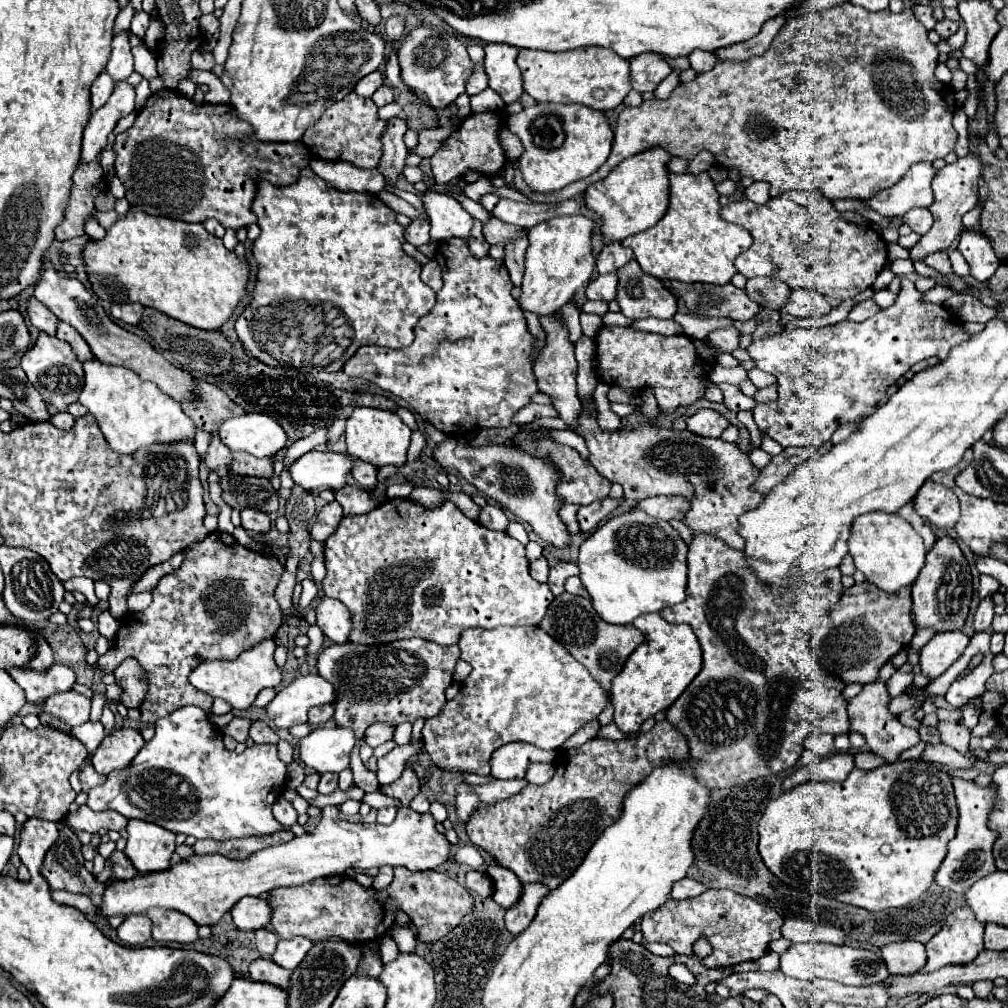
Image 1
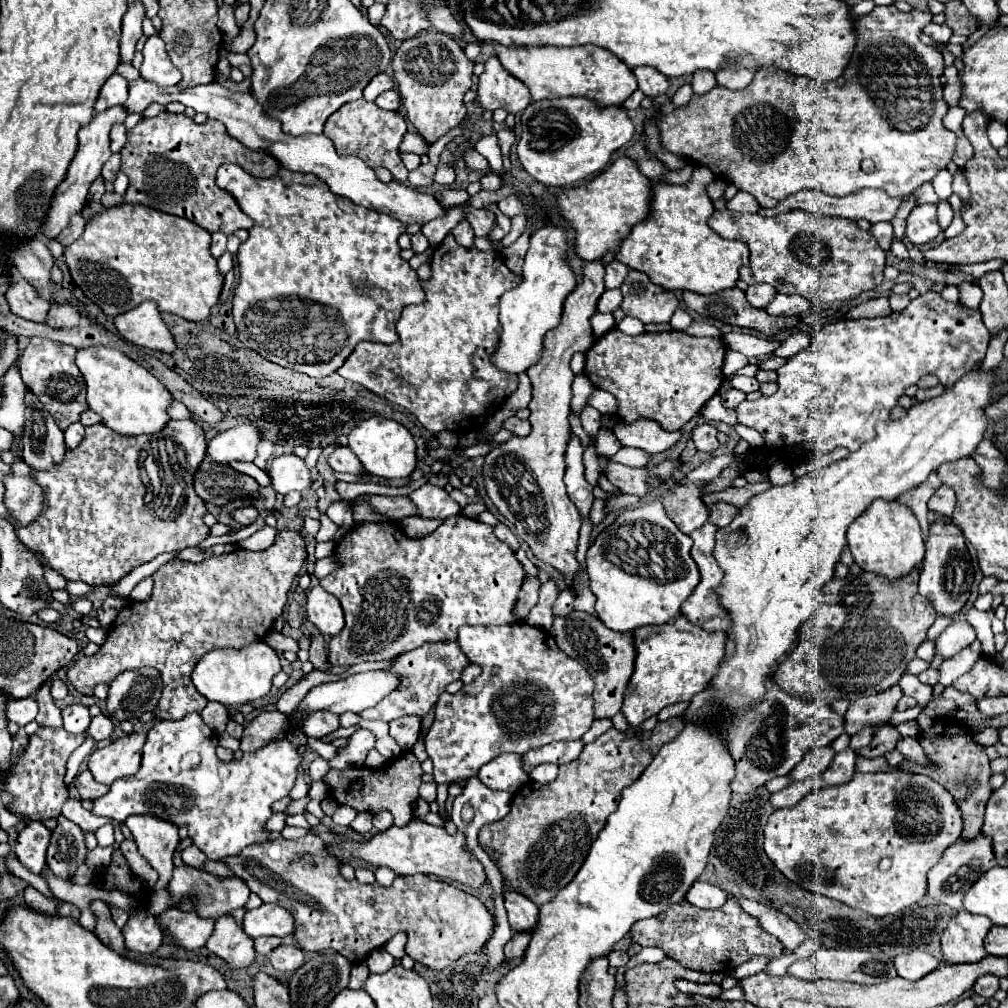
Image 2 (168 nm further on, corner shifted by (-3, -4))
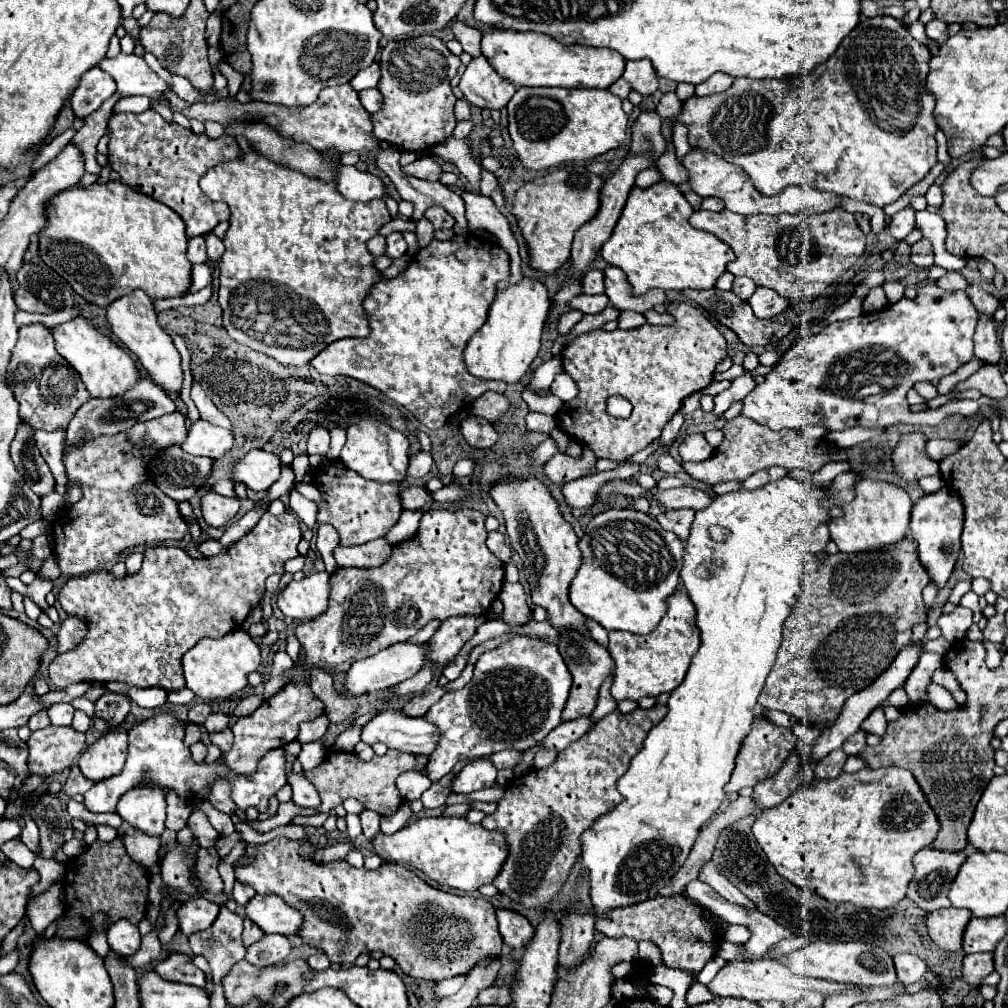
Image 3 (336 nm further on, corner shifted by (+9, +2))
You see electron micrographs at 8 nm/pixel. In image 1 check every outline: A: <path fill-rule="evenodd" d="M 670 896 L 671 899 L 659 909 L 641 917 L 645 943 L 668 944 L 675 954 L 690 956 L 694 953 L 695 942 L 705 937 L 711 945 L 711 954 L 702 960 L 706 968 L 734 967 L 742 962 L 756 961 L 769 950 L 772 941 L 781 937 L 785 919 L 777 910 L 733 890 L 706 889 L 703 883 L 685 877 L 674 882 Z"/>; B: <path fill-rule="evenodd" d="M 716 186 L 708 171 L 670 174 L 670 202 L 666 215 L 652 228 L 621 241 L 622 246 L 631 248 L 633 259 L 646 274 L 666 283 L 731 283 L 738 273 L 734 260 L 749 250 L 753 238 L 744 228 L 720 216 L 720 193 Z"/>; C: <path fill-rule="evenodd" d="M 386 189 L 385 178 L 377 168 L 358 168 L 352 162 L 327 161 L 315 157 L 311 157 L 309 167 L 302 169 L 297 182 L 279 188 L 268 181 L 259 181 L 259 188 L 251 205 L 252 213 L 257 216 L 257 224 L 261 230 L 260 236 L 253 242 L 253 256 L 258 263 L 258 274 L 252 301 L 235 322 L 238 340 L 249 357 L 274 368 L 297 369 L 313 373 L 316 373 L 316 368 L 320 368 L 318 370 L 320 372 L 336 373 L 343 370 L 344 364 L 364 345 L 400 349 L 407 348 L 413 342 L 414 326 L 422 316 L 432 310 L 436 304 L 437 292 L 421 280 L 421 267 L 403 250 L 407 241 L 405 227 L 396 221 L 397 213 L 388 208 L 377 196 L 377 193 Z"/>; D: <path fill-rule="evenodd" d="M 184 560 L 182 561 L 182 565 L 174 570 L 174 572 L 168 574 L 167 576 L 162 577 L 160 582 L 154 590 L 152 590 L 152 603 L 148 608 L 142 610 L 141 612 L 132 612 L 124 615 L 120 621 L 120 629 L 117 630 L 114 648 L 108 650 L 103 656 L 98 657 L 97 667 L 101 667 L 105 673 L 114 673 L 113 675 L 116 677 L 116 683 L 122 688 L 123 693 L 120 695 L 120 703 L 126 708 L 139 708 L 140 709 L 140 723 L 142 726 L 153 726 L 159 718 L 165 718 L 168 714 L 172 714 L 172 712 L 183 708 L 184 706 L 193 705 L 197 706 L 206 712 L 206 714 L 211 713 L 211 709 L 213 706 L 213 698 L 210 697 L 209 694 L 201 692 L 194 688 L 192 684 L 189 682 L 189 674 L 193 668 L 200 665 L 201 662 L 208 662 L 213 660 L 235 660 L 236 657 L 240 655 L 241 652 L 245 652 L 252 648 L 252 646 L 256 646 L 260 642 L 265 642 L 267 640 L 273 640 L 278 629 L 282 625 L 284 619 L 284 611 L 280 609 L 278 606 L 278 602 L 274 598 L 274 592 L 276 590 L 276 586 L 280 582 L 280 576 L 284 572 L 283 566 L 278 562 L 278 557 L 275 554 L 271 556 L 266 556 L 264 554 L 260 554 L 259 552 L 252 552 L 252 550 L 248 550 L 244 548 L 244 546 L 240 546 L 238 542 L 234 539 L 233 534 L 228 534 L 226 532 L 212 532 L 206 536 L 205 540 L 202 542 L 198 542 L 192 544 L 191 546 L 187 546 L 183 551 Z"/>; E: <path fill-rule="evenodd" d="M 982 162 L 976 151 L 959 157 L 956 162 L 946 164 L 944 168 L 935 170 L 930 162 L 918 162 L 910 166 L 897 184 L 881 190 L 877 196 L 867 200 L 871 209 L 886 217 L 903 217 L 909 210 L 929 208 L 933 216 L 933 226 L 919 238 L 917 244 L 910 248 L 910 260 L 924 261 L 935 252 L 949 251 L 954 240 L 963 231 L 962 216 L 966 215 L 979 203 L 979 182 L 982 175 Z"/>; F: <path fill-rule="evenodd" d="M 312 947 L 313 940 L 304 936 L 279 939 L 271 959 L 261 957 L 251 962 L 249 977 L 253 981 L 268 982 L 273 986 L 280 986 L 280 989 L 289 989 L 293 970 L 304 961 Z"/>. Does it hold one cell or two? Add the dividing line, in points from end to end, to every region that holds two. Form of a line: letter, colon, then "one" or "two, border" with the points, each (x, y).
A: two, border (707, 889), (693, 897), (671, 899)
B: one
C: two, border (309, 166), (319, 177), (338, 189), (376, 194)
D: two, border (113, 671), (126, 657), (130, 656), (147, 675), (147, 689), (139, 707)
E: two, border (937, 170), (930, 182), (933, 199), (929, 207)
F: two, border (271, 958), (277, 965), (292, 971)

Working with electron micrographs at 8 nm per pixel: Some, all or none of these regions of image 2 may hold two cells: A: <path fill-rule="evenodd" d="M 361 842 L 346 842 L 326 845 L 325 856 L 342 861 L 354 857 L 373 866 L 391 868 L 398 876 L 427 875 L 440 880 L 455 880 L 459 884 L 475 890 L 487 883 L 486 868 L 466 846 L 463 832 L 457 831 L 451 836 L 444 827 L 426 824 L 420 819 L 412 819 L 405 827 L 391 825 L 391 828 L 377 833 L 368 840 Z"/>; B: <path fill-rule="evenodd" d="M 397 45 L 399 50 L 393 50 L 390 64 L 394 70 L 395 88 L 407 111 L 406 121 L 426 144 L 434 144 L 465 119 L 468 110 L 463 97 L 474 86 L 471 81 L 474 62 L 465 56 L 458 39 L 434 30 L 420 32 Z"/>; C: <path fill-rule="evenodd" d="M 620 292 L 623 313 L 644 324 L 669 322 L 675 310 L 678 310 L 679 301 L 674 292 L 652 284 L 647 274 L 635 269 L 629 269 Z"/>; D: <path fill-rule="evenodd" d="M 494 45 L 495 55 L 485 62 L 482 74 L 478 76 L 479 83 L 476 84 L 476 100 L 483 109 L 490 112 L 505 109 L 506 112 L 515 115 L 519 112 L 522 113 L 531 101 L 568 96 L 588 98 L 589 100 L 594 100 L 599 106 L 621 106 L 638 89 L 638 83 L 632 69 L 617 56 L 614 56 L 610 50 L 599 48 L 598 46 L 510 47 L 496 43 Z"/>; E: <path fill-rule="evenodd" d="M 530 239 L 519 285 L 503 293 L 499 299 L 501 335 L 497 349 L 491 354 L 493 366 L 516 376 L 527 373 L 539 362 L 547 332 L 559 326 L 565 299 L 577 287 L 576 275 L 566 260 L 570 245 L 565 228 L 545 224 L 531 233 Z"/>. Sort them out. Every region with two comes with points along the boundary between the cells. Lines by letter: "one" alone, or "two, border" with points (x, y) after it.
A: one
B: one
C: one
D: two, border (495, 54), (498, 61), (526, 87), (532, 100)
E: one

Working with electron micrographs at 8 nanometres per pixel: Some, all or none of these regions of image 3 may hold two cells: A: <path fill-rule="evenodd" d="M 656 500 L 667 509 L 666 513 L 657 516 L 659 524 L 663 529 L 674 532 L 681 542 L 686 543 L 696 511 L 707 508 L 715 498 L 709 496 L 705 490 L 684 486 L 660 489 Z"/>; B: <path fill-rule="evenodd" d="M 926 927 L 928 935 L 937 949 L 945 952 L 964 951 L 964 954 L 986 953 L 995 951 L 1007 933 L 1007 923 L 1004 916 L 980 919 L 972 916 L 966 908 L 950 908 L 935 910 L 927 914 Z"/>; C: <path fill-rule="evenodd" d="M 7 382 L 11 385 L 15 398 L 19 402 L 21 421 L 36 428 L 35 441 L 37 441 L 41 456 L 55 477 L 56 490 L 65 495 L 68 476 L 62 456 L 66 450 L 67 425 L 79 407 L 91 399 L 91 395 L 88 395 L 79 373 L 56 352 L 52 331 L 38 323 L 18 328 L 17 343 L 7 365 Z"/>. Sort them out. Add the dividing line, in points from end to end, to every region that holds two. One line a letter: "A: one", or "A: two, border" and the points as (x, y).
A: two, border (667, 510), (689, 507), (695, 511)
B: two, border (974, 917), (966, 924), (962, 950)
C: two, border (36, 429), (45, 431), (50, 431), (57, 427), (65, 429)

